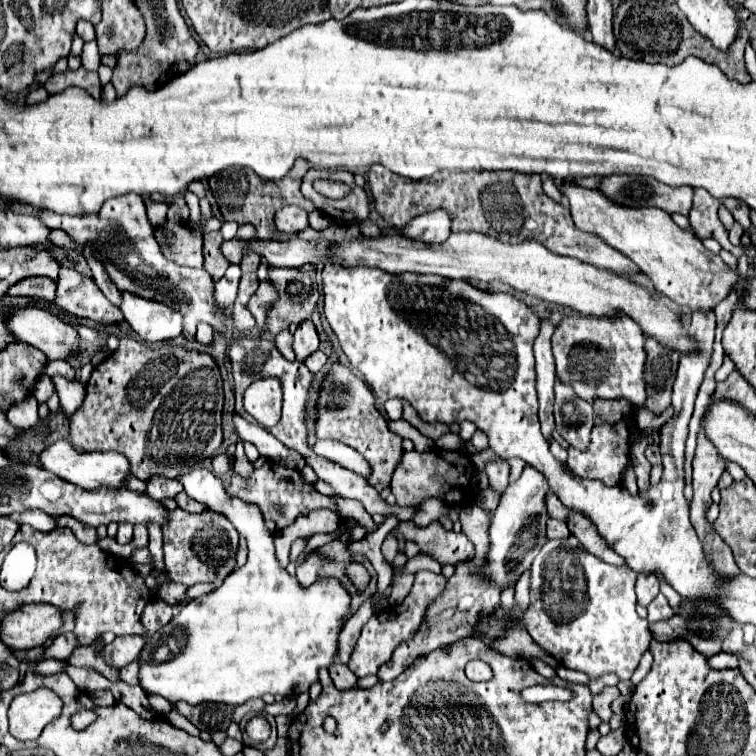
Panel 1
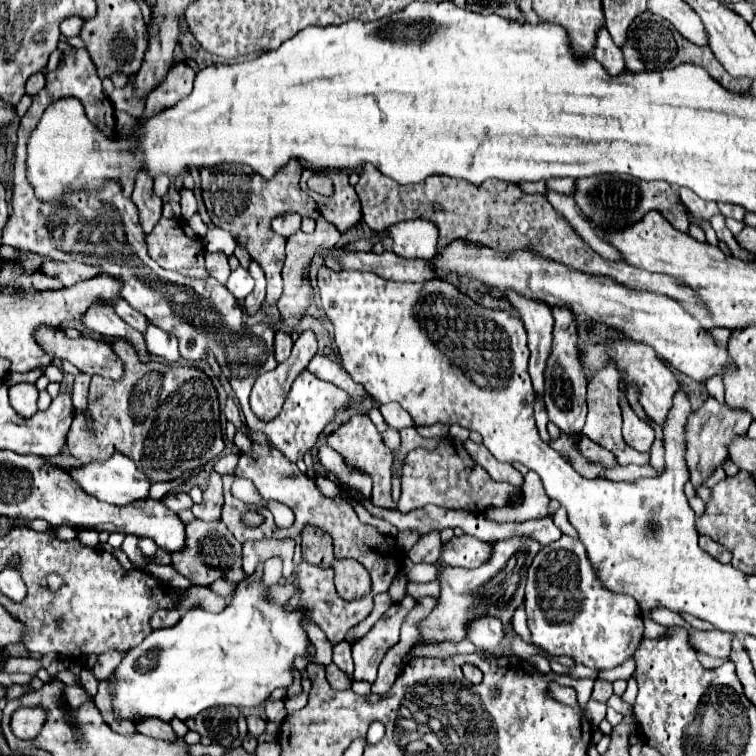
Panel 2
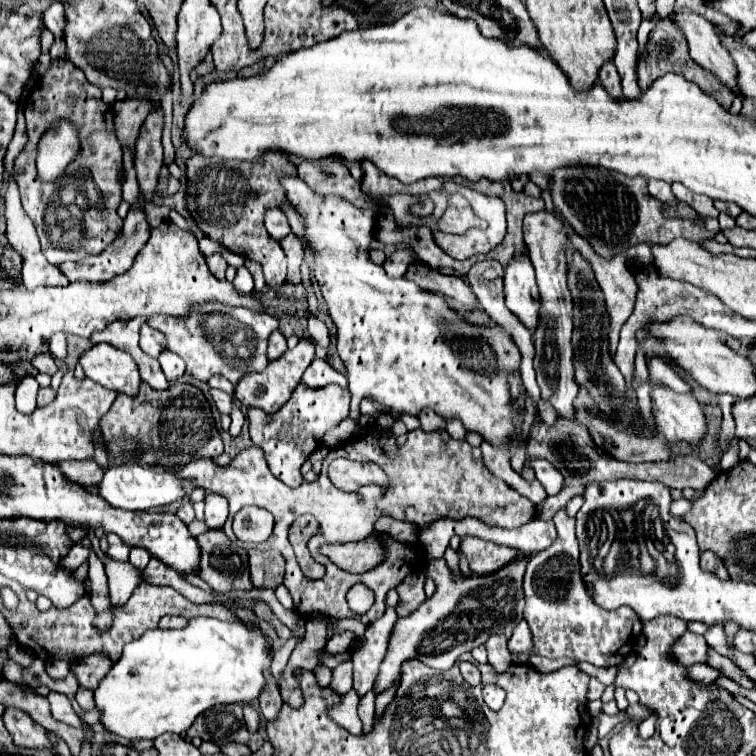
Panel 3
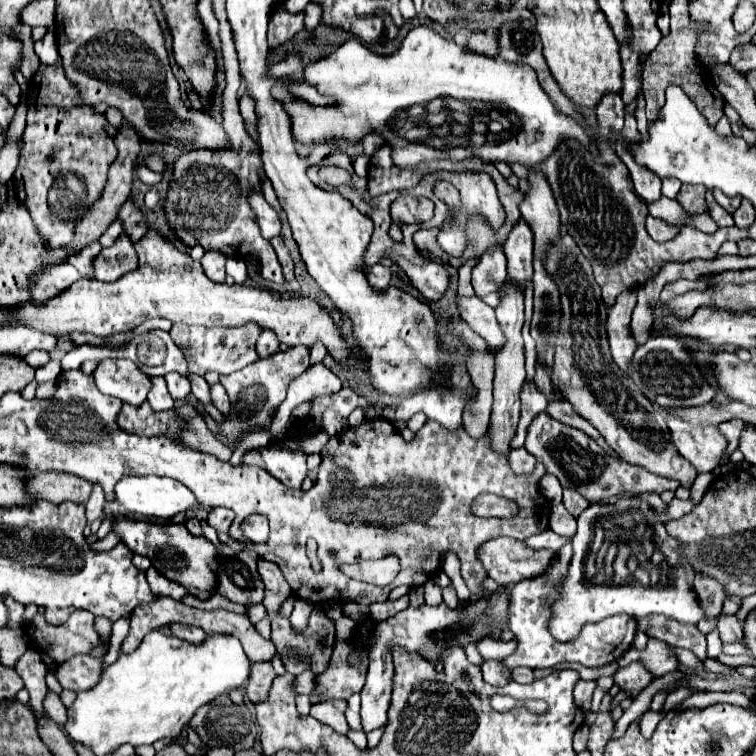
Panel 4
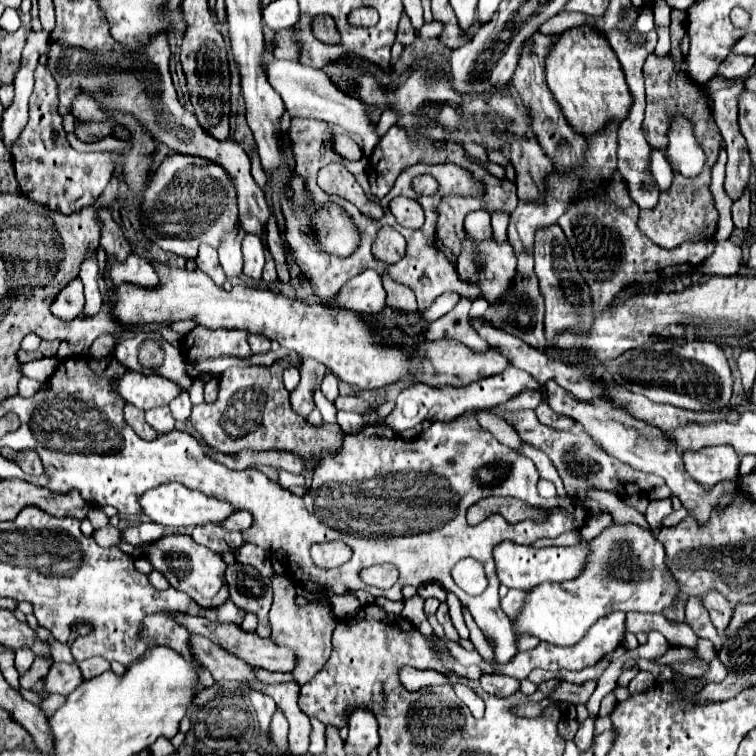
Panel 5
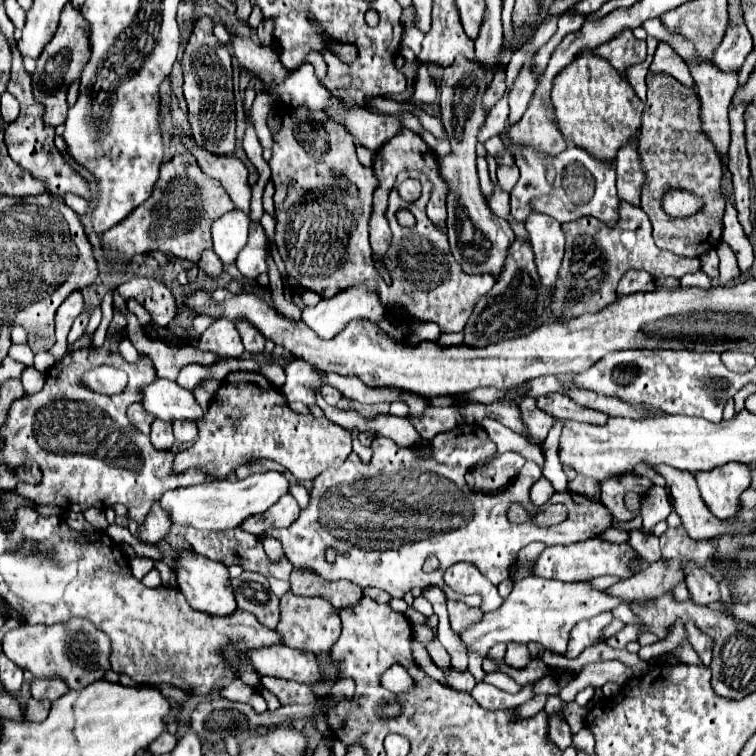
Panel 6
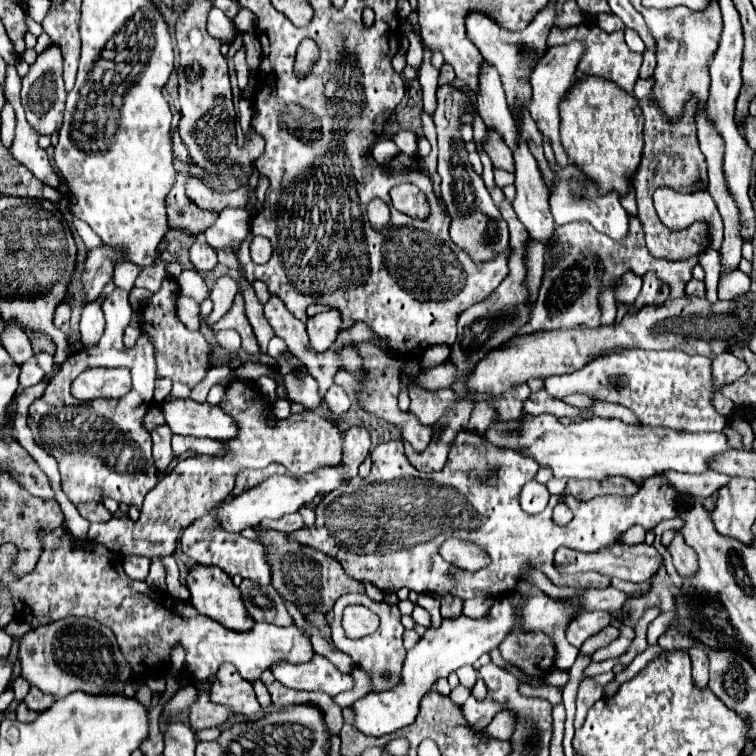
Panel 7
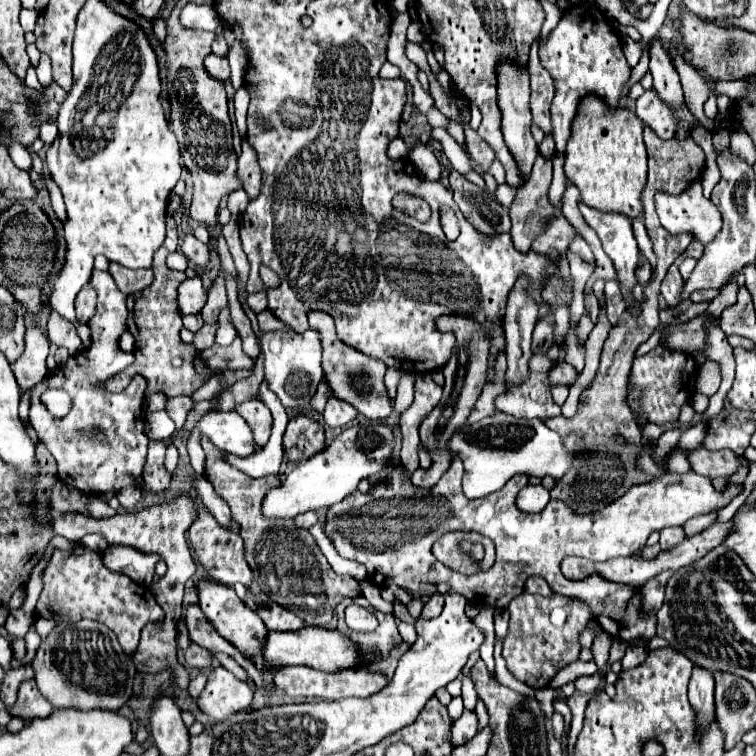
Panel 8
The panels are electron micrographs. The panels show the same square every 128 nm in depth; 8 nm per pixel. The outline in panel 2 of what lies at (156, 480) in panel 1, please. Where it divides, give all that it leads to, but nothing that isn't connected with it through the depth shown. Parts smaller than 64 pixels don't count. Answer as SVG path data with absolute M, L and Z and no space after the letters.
M176 492L176 494L168 494L162 498L162 504L166 504L172 512L178 512L178 510L184 510L184 508L190 508L192 506L192 500L186 492Z

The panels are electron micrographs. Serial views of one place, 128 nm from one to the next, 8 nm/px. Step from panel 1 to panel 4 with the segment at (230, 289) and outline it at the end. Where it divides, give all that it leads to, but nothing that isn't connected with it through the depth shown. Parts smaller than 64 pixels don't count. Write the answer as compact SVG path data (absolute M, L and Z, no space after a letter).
M228 258L228 262L226 262L226 274L228 274L236 284L244 284L244 282L248 280L246 262L244 262L244 260L236 260L236 258Z

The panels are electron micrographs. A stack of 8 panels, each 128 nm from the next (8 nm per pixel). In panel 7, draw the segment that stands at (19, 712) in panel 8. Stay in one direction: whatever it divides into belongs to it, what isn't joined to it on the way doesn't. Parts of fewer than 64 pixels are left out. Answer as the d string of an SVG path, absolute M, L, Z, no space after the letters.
M30 686L30 692L26 694L24 702L28 704L28 708L32 708L32 710L36 710L36 712L44 712L46 708L52 706L54 698L48 696L48 694L44 694L44 692L40 692L36 686Z

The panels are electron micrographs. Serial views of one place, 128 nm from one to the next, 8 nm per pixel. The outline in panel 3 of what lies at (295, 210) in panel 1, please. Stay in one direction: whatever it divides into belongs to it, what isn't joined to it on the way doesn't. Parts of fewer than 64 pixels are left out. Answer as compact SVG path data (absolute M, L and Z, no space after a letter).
M272 208L266 212L266 230L268 234L274 238L274 240L282 240L284 236L290 234L290 224L288 224L288 218L286 214L280 210L280 208Z

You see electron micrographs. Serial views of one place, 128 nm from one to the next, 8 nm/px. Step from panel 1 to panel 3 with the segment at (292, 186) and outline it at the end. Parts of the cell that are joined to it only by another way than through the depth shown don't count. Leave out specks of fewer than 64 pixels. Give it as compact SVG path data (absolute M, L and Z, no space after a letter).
M268 152L258 162L222 160L190 156L188 166L188 210L200 224L202 232L226 244L232 252L256 260L264 268L268 288L278 288L286 280L286 254L280 242L272 240L264 228L264 212L288 204L280 180L296 174L296 164L280 152Z

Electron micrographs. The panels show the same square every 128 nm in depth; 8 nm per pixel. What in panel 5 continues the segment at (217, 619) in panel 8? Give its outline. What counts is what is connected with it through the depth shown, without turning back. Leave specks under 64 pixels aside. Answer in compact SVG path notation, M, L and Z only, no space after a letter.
M170 534L156 542L150 542L146 546L140 546L144 558L150 560L154 570L162 572L172 588L186 592L192 600L196 600L204 608L212 608L228 600L228 586L224 580L226 564L222 556L216 556L210 548L204 548L196 544L190 536L184 534Z

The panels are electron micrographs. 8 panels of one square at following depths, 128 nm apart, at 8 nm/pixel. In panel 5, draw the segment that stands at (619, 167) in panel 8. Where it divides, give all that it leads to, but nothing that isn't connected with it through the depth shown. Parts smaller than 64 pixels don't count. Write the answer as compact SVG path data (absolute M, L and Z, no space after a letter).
M588 24L568 28L556 36L546 60L546 82L562 106L564 116L568 116L570 126L584 136L598 132L608 120L622 122L632 104L616 54L612 52L606 36Z

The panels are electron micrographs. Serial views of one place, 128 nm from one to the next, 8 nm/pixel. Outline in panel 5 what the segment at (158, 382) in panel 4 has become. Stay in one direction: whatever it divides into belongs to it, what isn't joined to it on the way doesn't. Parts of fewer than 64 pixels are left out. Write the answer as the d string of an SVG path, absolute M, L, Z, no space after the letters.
M152 408L152 410L146 412L146 420L160 434L166 434L166 432L174 430L174 416L172 416L170 408Z

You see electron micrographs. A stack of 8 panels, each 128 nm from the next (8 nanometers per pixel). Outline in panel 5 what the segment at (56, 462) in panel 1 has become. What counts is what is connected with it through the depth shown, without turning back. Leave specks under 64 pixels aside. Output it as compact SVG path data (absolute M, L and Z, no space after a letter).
M176 482L160 484L160 488L150 488L150 492L144 492L144 496L140 496L140 508L152 522L160 522L166 526L196 526L208 522L216 524L234 512L228 502L210 498L198 490L188 490Z

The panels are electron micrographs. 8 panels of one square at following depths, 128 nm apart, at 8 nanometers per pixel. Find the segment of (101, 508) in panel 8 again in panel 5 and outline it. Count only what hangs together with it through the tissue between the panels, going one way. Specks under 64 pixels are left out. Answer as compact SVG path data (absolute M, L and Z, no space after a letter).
M92 506L90 508L90 512L88 512L88 516L86 516L90 522L92 522L92 526L98 530L98 528L102 528L102 526L106 526L108 524L108 516L98 508L98 506Z

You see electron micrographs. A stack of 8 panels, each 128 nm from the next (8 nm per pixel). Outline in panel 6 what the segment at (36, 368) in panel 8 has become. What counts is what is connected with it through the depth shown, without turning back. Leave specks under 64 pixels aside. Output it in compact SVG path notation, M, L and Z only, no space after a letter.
M28 366L21 376L21 382L26 395L38 393L44 386L45 373L37 370L34 366Z

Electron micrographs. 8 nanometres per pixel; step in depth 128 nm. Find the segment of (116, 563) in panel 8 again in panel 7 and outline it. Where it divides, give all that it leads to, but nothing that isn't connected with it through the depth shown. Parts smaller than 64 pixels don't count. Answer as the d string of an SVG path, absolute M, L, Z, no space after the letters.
M128 556L124 558L124 572L132 578L132 580L146 580L150 568L150 560L144 556Z

